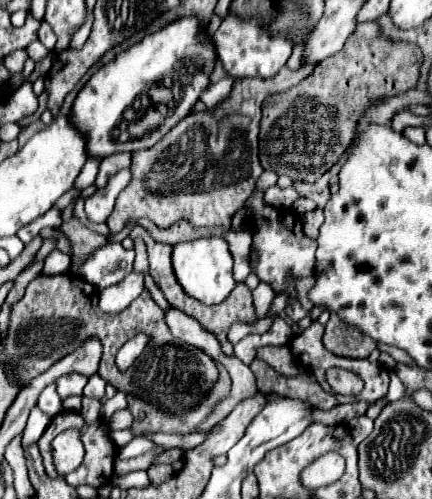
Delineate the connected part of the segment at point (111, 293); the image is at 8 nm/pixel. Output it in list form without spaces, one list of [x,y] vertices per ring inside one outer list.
[[[132,271],[120,283],[100,293],[100,309],[110,311],[110,313],[124,311],[124,307],[128,307],[140,295],[142,289],[144,289],[144,275]]]

